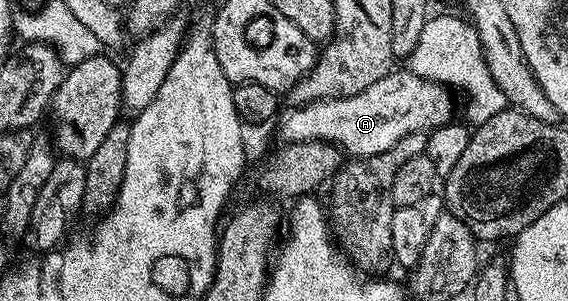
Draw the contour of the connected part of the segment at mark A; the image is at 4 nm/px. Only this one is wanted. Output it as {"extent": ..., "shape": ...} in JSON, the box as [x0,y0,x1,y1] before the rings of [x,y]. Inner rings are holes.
{"extent":[280,70,455,158],"shape":[[[392,70],[380,78],[380,82],[372,82],[368,90],[360,90],[360,94],[335,100],[317,100],[291,107],[291,112],[283,111],[280,116],[281,139],[292,144],[323,140],[326,144],[341,148],[350,158],[384,154],[384,150],[392,150],[404,134],[429,133],[451,123],[455,116],[454,100],[450,94],[449,87],[418,77],[414,72]]]}

